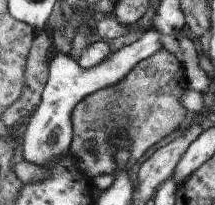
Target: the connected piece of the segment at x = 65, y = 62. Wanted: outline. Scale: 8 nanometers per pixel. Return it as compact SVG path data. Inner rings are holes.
M152 28L145 32L138 32L137 41L114 51L103 61L90 68L81 67L69 54L58 53L50 62L48 80L42 91L41 103L37 106L22 133L24 159L42 168L51 168L54 162L61 160L70 150L73 140L72 111L73 108L89 94L120 82L141 60L156 54L162 47L159 41L161 35Z

